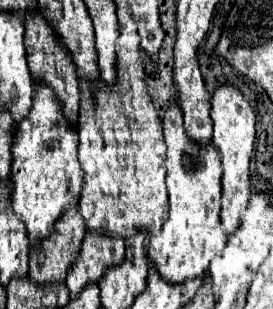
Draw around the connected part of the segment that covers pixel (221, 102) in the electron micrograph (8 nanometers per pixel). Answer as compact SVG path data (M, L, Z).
M219 85L211 97L211 119L213 119L213 143L221 151L223 165L223 209L221 221L225 225L227 235L231 235L247 209L247 201L251 195L249 187L249 161L253 155L255 143L255 113L243 93L233 85Z

